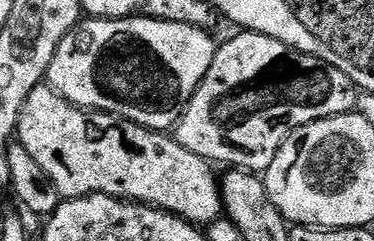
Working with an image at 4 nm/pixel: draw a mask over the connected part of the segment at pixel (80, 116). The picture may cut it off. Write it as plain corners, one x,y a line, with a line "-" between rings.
49,85
28,93
16,139
48,173
62,199
111,195
171,211
195,225
208,224
223,214
220,179
207,160
188,153
169,134
150,131
119,115
77,107

